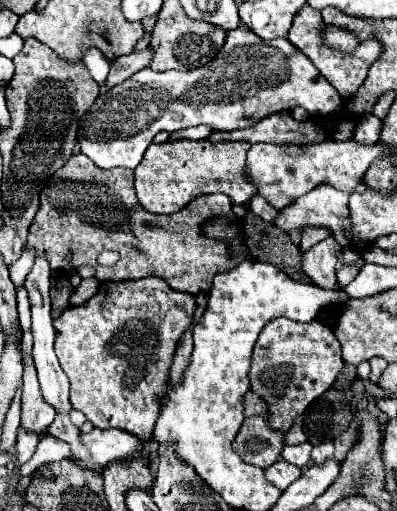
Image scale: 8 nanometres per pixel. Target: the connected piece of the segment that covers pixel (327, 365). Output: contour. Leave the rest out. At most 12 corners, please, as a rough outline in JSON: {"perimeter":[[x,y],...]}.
{"perimeter":[[278,317],[254,345],[250,391],[288,433],[336,381],[340,343]]}

